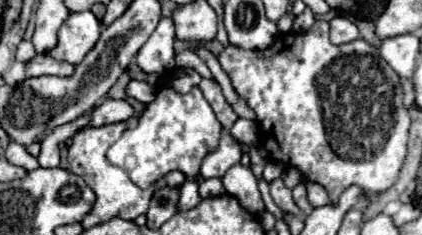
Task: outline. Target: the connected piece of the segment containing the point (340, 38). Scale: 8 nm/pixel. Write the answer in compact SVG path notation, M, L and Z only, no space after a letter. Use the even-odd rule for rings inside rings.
M335 17L335 19L329 21L329 35L331 35L331 43L343 45L343 43L355 41L359 37L359 31L349 19Z

